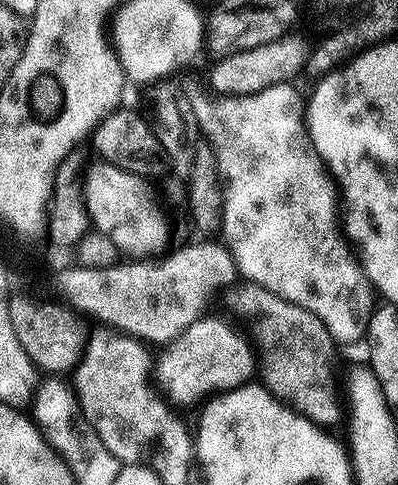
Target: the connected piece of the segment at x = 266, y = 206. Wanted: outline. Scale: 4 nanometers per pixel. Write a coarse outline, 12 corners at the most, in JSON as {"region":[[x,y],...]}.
{"region":[[188,89],[238,273],[364,341],[377,306],[304,95]]}

